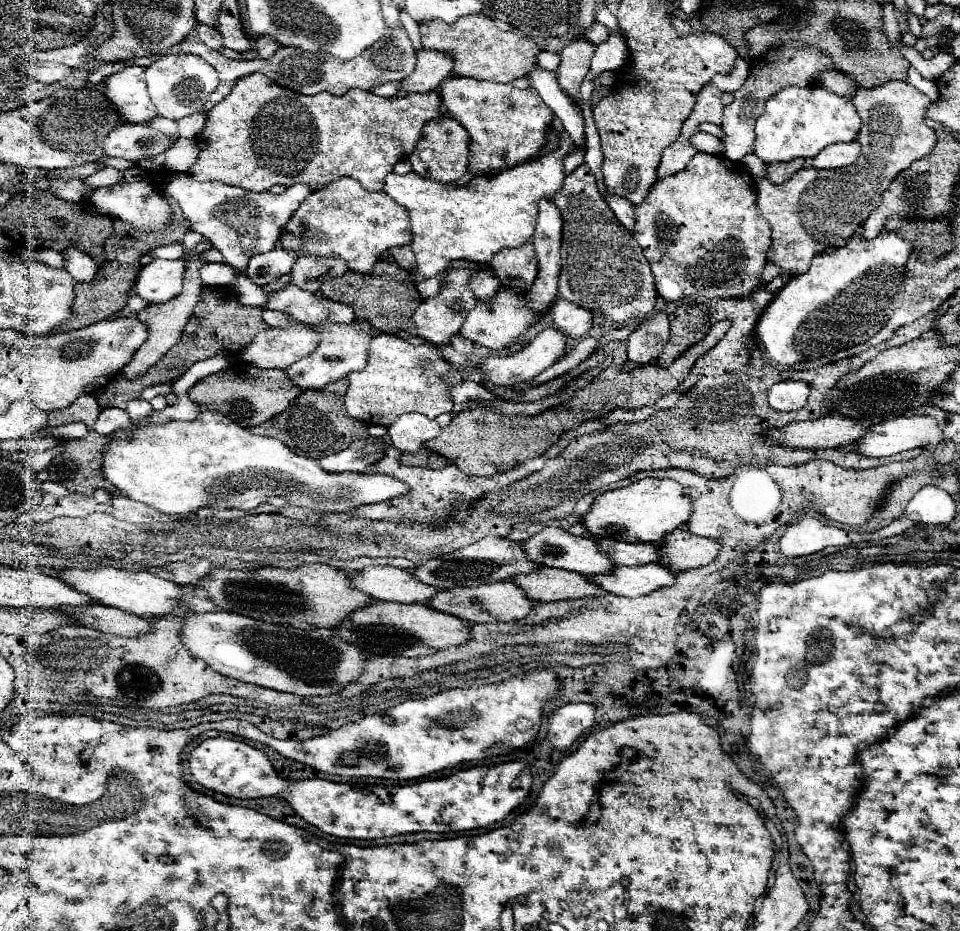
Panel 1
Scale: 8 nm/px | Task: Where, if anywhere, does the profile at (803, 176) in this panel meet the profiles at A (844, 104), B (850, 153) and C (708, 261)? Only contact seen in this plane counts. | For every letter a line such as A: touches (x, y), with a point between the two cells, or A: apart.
A: touches (858, 116)
B: touches (842, 166)
C: touches (765, 219)

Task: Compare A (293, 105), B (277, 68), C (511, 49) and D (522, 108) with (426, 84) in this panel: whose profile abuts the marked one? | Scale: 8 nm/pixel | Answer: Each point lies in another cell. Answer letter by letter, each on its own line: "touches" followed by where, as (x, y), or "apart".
A: touches (417, 92)
B: touches (413, 68)
C: touches (446, 52)
D: touches (444, 79)

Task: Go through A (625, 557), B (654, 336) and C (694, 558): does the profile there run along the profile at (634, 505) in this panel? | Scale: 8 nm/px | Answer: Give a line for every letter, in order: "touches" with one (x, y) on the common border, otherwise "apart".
A: touches (626, 541)
B: apart
C: touches (671, 533)

